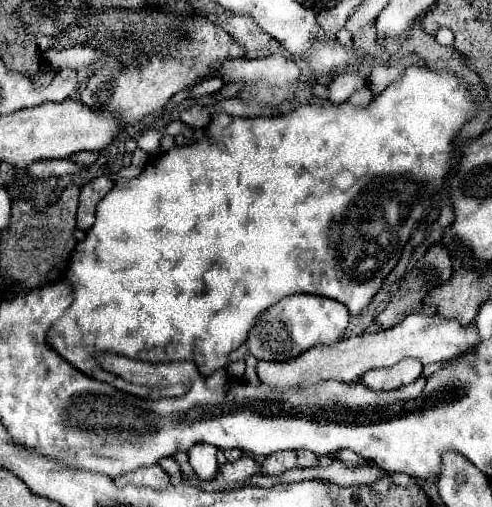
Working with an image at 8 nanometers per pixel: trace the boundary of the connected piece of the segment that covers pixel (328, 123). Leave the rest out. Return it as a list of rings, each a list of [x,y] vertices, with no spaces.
[[[417,65],[407,67],[407,69],[403,71],[403,75],[399,77],[399,81],[391,83],[391,85],[389,85],[379,97],[375,97],[375,99],[371,101],[371,105],[365,107],[365,109],[355,107],[355,105],[349,105],[349,103],[325,105],[325,107],[319,107],[319,105],[301,105],[299,109],[295,109],[295,111],[291,111],[291,113],[287,113],[287,115],[279,115],[279,117],[255,117],[255,119],[253,119],[253,117],[231,117],[231,115],[227,115],[227,113],[215,113],[213,119],[211,119],[211,125],[209,125],[209,129],[207,129],[207,135],[205,135],[201,141],[197,141],[197,143],[193,143],[193,145],[185,145],[185,147],[173,147],[173,149],[169,149],[169,151],[165,151],[165,153],[153,157],[153,159],[147,163],[147,167],[143,169],[143,173],[141,173],[139,177],[135,177],[135,179],[119,179],[117,185],[111,189],[111,193],[99,203],[99,207],[97,207],[97,219],[95,219],[93,227],[87,231],[85,239],[83,239],[81,243],[77,243],[77,247],[75,247],[75,251],[73,251],[73,255],[71,255],[71,261],[69,261],[67,275],[61,279],[61,281],[67,280],[71,283],[71,287],[73,287],[73,301],[71,301],[69,309],[65,311],[65,315],[59,319],[59,323],[53,323],[53,327],[49,327],[49,331],[47,331],[47,343],[49,343],[63,359],[67,359],[75,369],[83,371],[85,375],[89,375],[89,377],[93,377],[93,379],[107,381],[107,383],[111,383],[111,385],[115,385],[115,387],[119,389],[119,385],[115,383],[115,379],[109,379],[109,373],[107,373],[107,371],[97,363],[97,359],[95,359],[101,351],[105,351],[105,353],[111,353],[111,351],[113,351],[113,353],[117,353],[117,355],[125,355],[125,357],[139,359],[139,361],[149,361],[149,363],[193,361],[193,363],[197,365],[199,373],[201,373],[203,377],[209,377],[213,371],[217,371],[217,369],[221,369],[221,367],[227,367],[227,357],[229,357],[229,353],[235,351],[235,349],[247,339],[247,335],[249,335],[249,331],[251,331],[255,319],[257,319],[267,307],[275,305],[279,299],[283,299],[283,297],[287,297],[287,295],[291,295],[291,293],[317,293],[317,295],[323,295],[323,297],[329,297],[329,299],[335,299],[335,301],[347,305],[347,309],[349,309],[351,315],[361,313],[361,311],[369,305],[371,297],[381,289],[383,279],[385,279],[385,277],[393,271],[393,267],[397,265],[397,261],[399,261],[399,257],[401,257],[401,253],[403,253],[407,235],[411,233],[413,225],[415,225],[415,223],[423,217],[423,213],[427,213],[429,207],[433,205],[433,193],[439,193],[439,189],[441,189],[441,185],[443,185],[443,179],[445,179],[445,175],[447,175],[447,171],[449,171],[449,165],[451,165],[451,153],[453,153],[451,141],[453,141],[453,137],[457,135],[457,131],[463,127],[463,123],[471,119],[471,115],[473,115],[473,99],[471,99],[469,91],[461,85],[461,81],[457,81],[457,77],[455,77],[451,71],[431,71],[431,69],[417,67]]]

